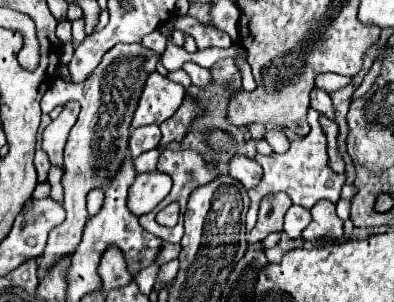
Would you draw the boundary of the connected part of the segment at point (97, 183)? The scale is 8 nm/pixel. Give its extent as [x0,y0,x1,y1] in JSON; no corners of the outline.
[39,43,159,275]

